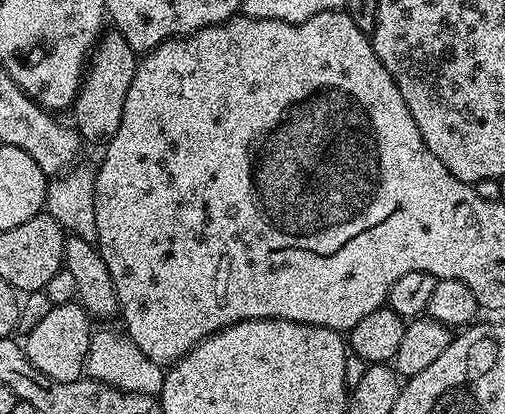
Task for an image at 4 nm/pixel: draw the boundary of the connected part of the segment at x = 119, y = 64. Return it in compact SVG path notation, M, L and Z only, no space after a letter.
M109 31L102 36L99 44L91 54L91 64L81 79L81 89L77 99L71 106L71 114L77 122L75 128L86 142L108 142L110 137L119 131L119 119L123 119L123 103L127 95L127 87L131 87L131 79L135 79L135 71L139 57L116 31Z

